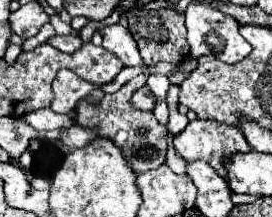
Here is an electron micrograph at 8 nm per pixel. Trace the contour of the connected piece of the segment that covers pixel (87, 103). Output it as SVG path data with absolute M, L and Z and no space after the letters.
M138 75L134 79L130 79L128 83L122 85L120 91L112 93L112 95L104 95L100 101L90 101L88 97L80 99L76 103L76 123L80 127L86 129L94 129L98 133L98 137L110 139L112 143L116 143L124 155L124 159L128 161L128 165L132 167L132 171L136 173L144 173L150 169L158 169L160 165L166 163L166 149L168 149L168 129L166 125L158 123L158 119L152 113L146 111L138 111L130 105L130 97L132 93L146 85L146 75Z

